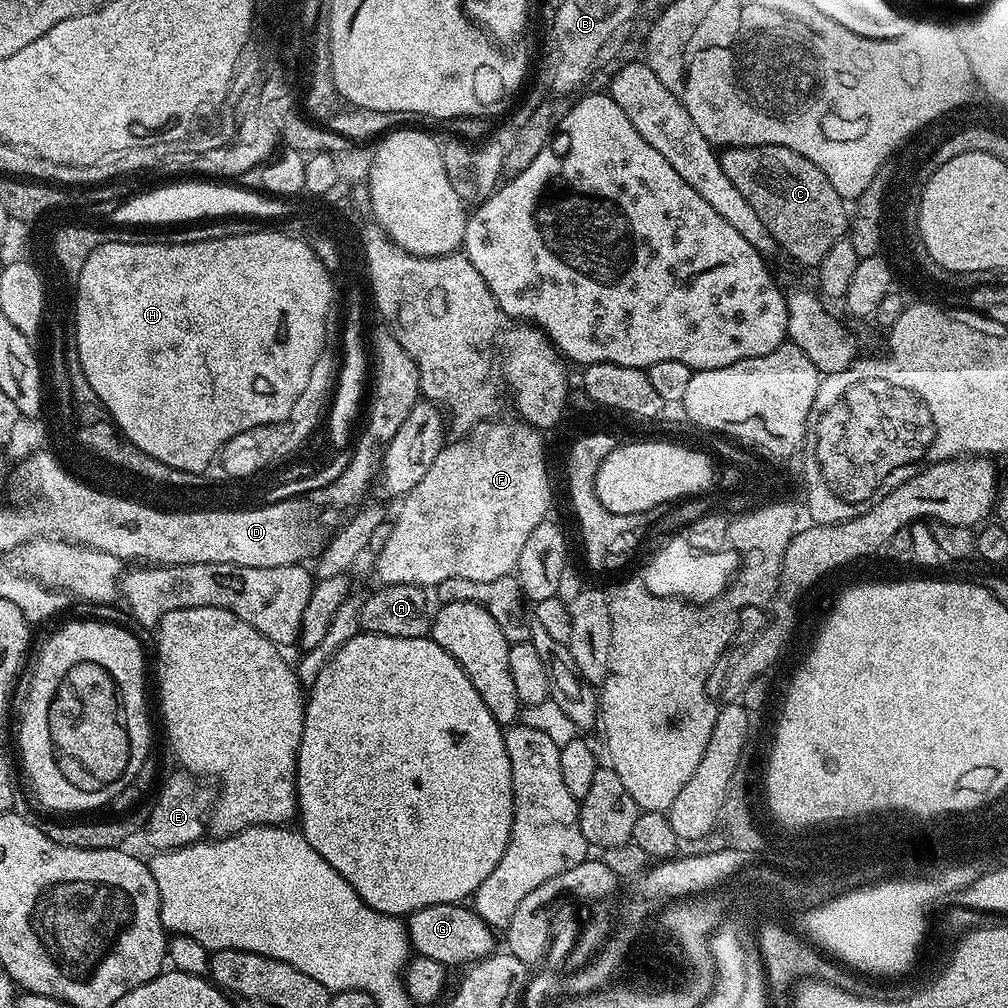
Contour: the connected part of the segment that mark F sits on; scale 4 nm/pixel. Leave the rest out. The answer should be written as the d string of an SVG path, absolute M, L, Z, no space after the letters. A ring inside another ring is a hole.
M493 418L476 424L463 438L445 443L434 458L434 466L426 470L426 478L399 501L396 520L391 521L392 533L386 546L375 553L376 576L381 585L416 584L425 590L446 582L446 578L470 578L470 582L494 582L494 578L511 576L522 555L522 546L534 526L549 515L552 484L548 481L548 460L544 457L544 440L531 424L511 424Z

